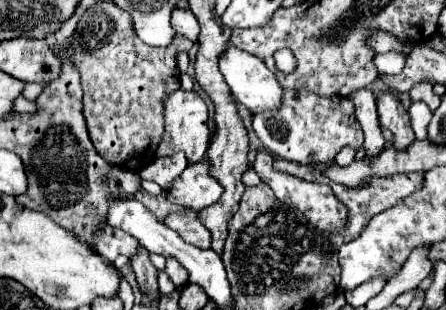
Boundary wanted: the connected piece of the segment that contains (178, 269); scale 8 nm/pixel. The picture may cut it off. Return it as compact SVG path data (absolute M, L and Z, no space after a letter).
M172 256L166 258L166 274L170 276L170 280L174 282L176 288L182 288L188 284L188 270L184 270L184 266Z

